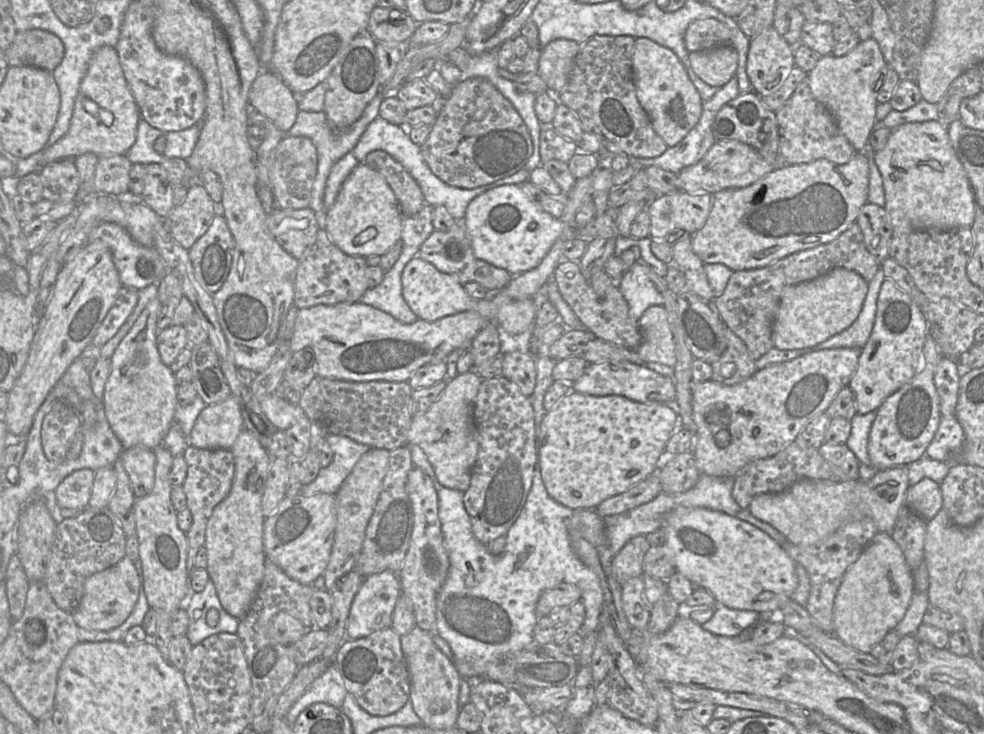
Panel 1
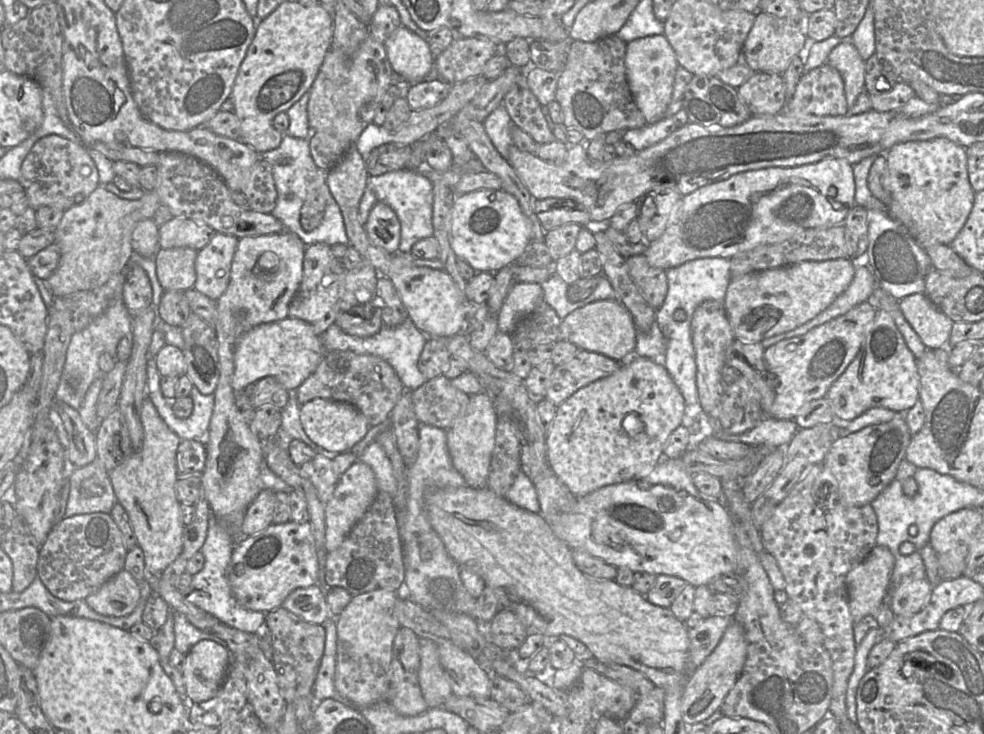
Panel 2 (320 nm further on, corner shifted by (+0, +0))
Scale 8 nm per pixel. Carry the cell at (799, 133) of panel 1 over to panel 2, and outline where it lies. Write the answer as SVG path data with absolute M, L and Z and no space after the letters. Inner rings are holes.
M824 63L804 73L784 111L816 116L847 115L844 81L839 71Z

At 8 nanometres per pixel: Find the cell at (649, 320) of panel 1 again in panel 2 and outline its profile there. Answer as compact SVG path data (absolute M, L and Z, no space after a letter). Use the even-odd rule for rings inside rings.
M872 300L865 301L802 336L782 340L767 348L764 359L775 378L775 400L769 415L765 416L777 420L794 420L807 404L826 397L831 385L857 356L875 314Z

